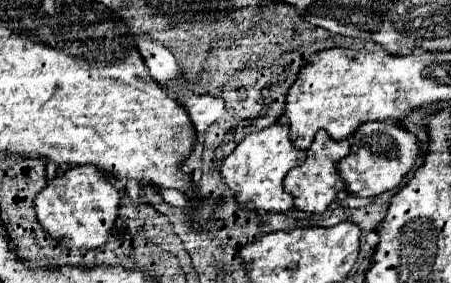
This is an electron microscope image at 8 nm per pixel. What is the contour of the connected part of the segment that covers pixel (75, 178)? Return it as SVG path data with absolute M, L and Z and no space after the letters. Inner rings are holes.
M93 165L76 166L67 170L67 174L49 182L35 196L35 214L43 230L59 240L69 244L69 248L99 248L107 242L111 228L117 220L119 192Z

